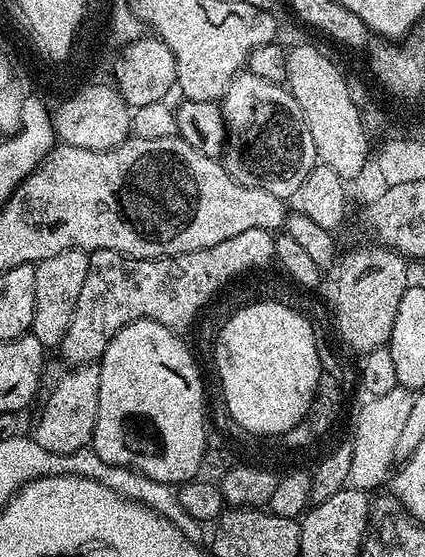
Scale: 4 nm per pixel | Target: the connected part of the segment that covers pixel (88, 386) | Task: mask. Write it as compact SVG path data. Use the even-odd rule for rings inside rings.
M80 364L71 367L50 388L38 421L34 424L32 438L52 454L72 454L87 447L94 439L96 414L100 410L100 370L98 364Z

